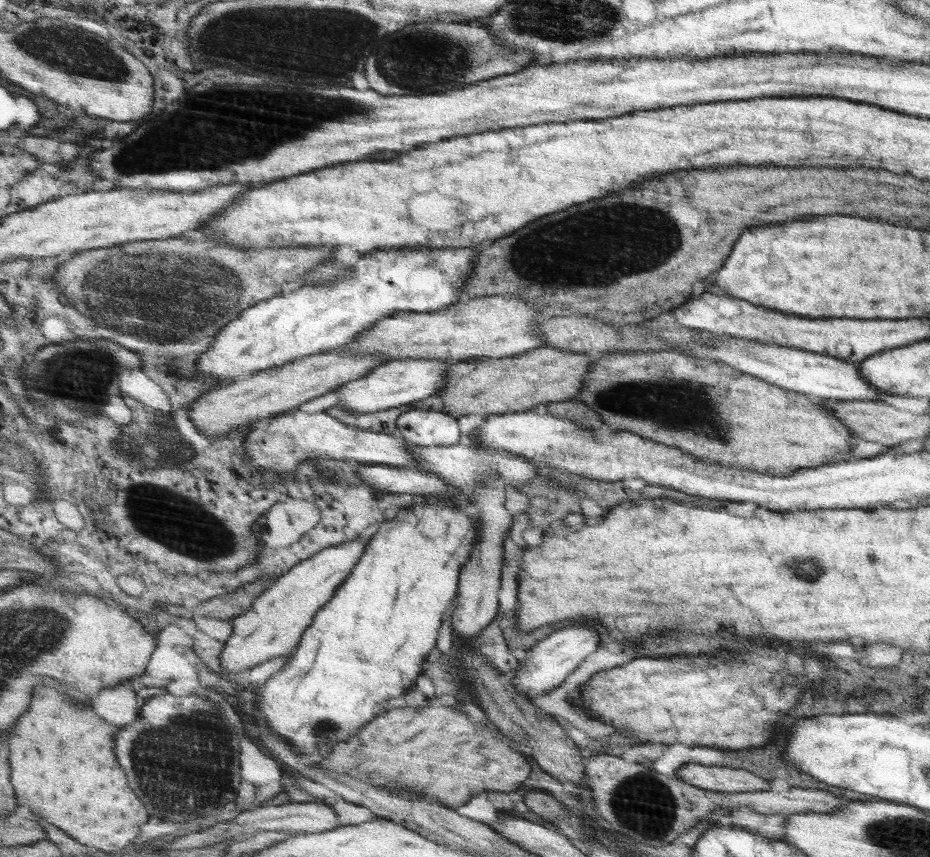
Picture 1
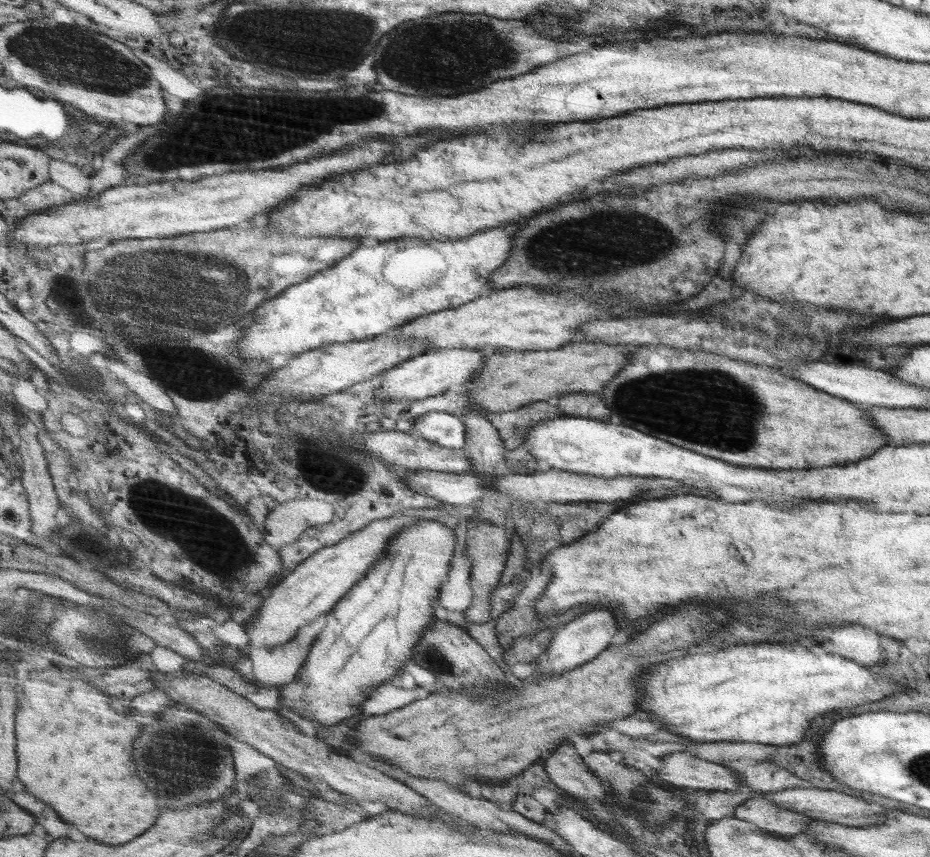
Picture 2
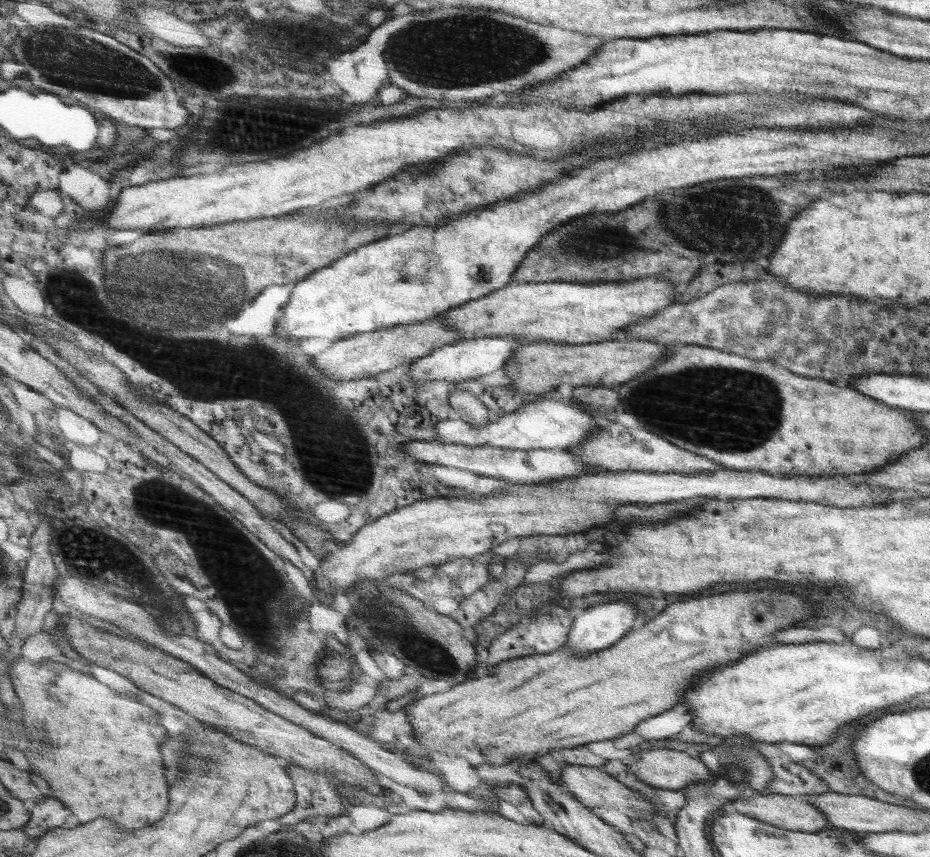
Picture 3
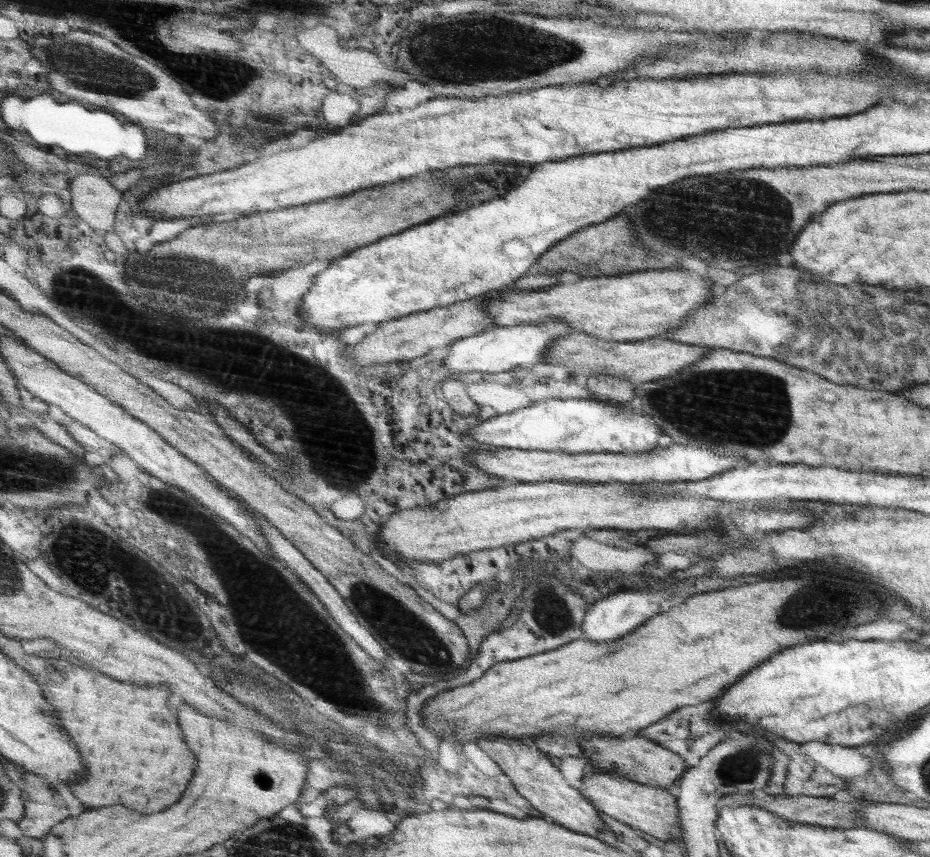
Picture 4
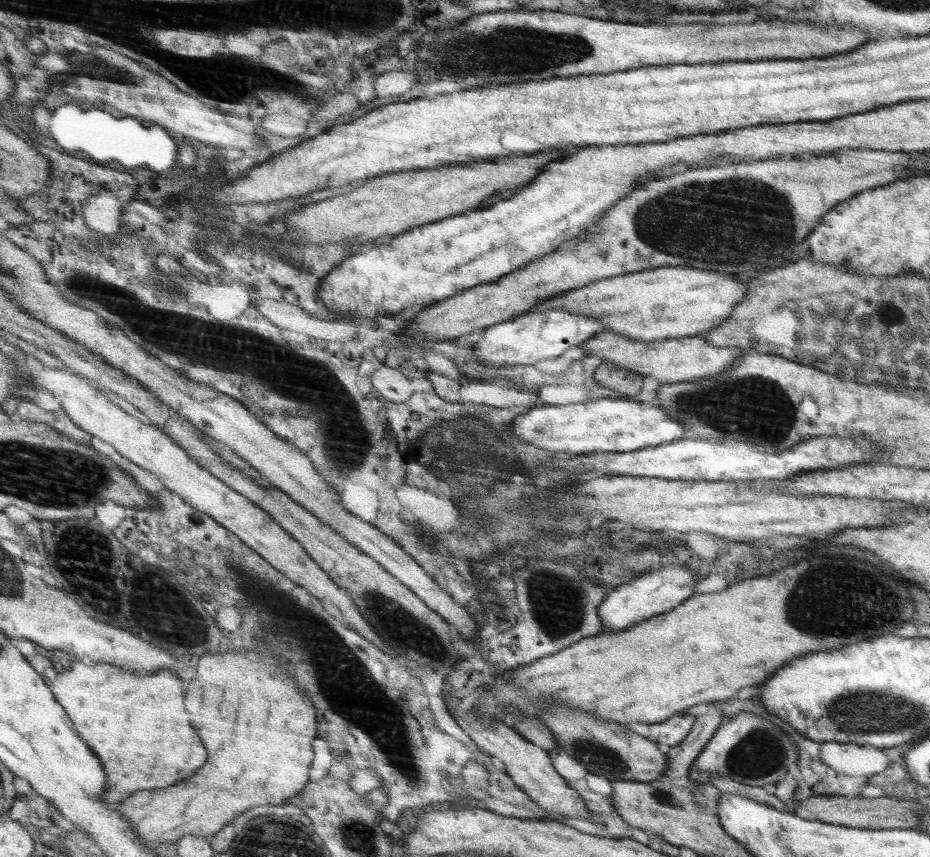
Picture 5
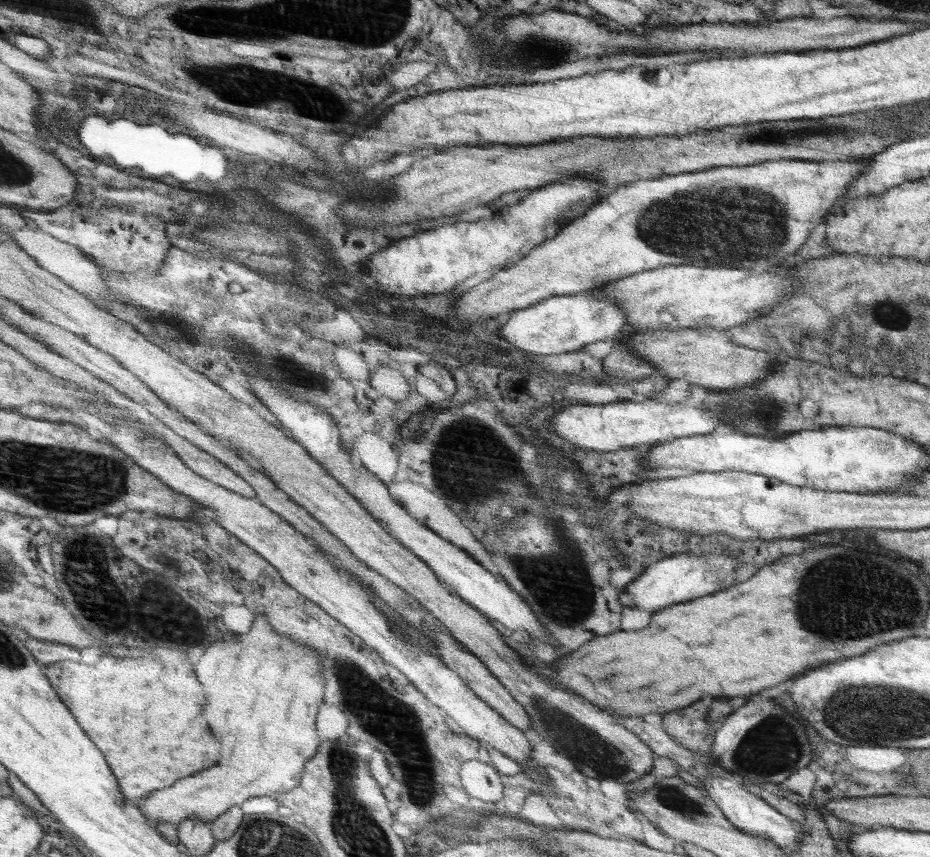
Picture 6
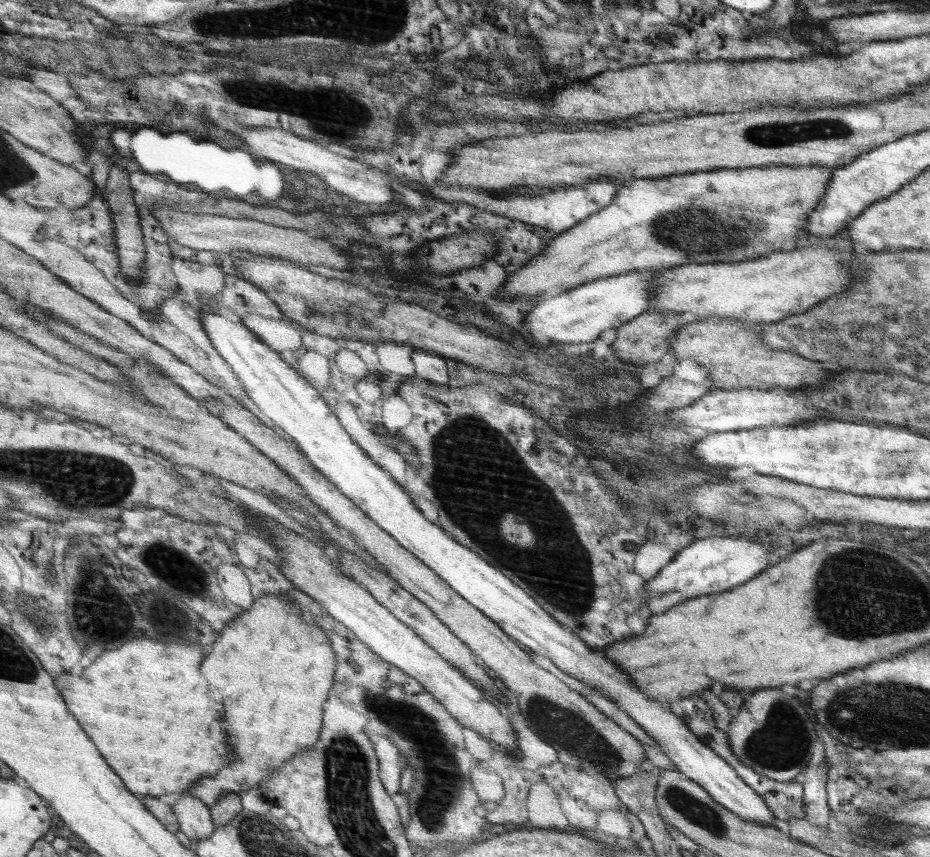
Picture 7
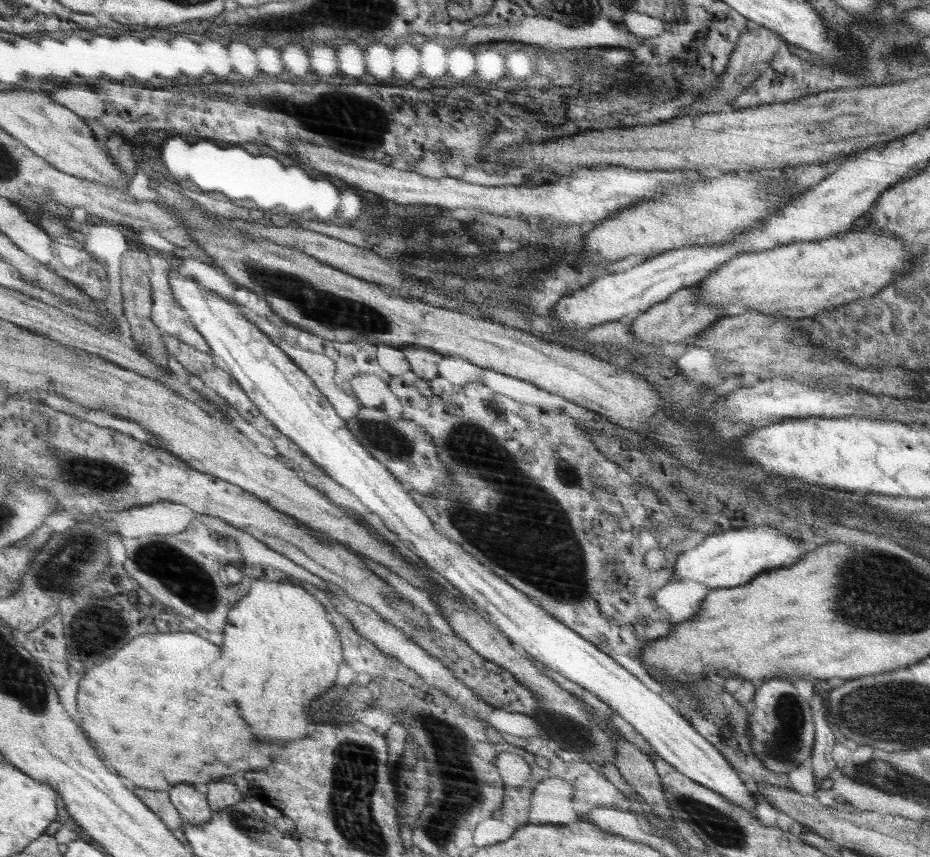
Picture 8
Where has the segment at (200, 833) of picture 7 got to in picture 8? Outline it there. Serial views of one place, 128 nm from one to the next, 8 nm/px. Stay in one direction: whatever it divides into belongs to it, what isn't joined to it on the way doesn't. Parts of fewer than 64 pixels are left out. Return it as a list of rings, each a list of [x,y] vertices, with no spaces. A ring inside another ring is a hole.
[[[180,783],[171,791],[171,799],[188,823],[203,825],[212,821],[214,810],[209,802],[209,795],[196,790],[195,784]]]

